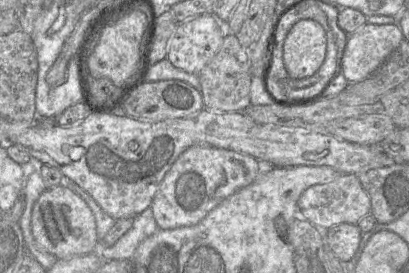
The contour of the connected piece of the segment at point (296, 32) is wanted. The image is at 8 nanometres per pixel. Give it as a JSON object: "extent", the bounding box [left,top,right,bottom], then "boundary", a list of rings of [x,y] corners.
{"extent":[283,19,326,80],"boundary":[[[303,19],[293,25],[283,44],[283,62],[288,76],[301,80],[312,76],[326,56],[326,35],[316,21]]]}

